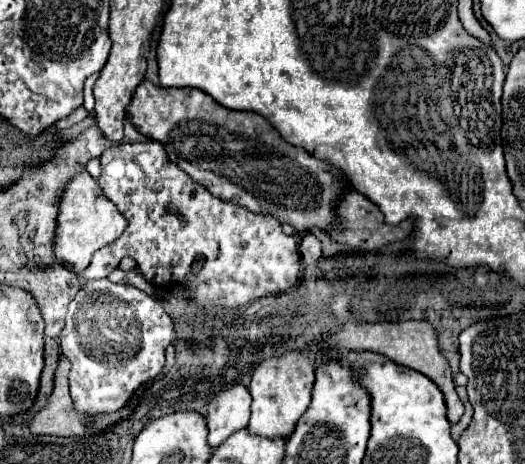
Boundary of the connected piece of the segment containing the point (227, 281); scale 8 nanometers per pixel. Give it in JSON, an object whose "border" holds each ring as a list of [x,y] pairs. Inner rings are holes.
{"border":[[[156,141],[116,143],[100,155],[100,163],[102,163],[102,175],[98,179],[98,185],[102,187],[104,195],[118,205],[120,213],[128,221],[128,227],[124,229],[120,239],[116,239],[110,245],[104,245],[94,253],[88,269],[78,275],[82,283],[108,277],[118,267],[122,257],[132,257],[150,285],[182,287],[184,289],[182,297],[190,299],[200,307],[236,309],[254,299],[284,293],[302,281],[304,267],[302,267],[298,243],[292,235],[282,233],[282,225],[278,219],[274,219],[272,215],[252,213],[240,205],[234,205],[232,201],[214,197],[212,193],[208,193],[208,189],[204,189],[202,185],[196,185],[184,171],[172,165],[160,143]],[[168,203],[176,205],[178,215],[170,215],[166,211]],[[200,259],[204,265],[198,273],[194,273],[192,263]]]}

